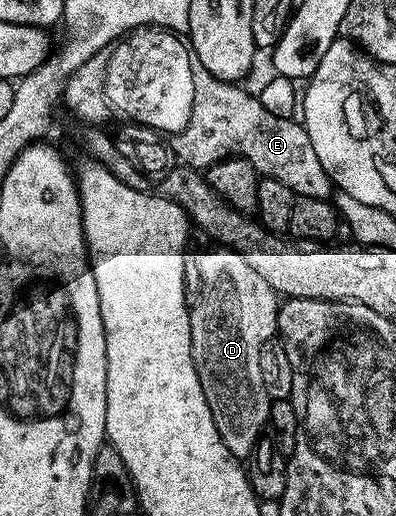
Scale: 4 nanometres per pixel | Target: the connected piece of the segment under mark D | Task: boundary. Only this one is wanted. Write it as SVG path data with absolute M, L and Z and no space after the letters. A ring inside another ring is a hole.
M224 246L214 247L214 252L205 252L197 260L195 271L201 276L200 295L192 301L189 321L191 322L191 346L193 347L193 361L195 362L195 370L199 374L199 382L203 386L203 394L207 406L211 406L211 418L215 418L215 426L219 430L219 434L223 438L223 442L227 446L227 450L231 450L231 454L238 458L248 458L253 452L253 447L261 439L266 431L269 423L269 406L270 399L267 390L263 386L263 374L259 371L259 350L263 350L263 342L274 339L277 331L277 309L279 307L279 296L273 291L271 286L263 280L262 275L254 271L250 264L246 263L246 259L242 254L234 252L230 248Z

